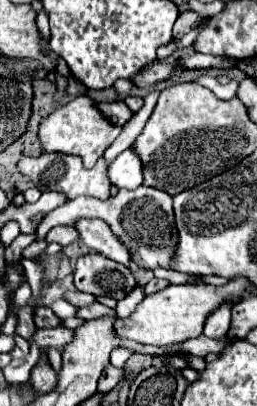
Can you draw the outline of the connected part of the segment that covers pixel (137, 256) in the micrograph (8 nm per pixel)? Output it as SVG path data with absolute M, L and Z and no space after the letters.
M141 186L137 190L119 190L115 196L107 200L97 200L97 198L75 198L65 202L63 206L51 210L43 222L37 228L37 240L43 240L45 234L59 224L73 226L77 218L101 218L109 224L113 234L121 238L121 242L127 246L131 260L145 270L155 270L155 268L171 268L169 262L173 260L173 254L177 250L177 228L175 228L175 218L173 218L173 206L171 206L171 196L165 194L163 190Z

